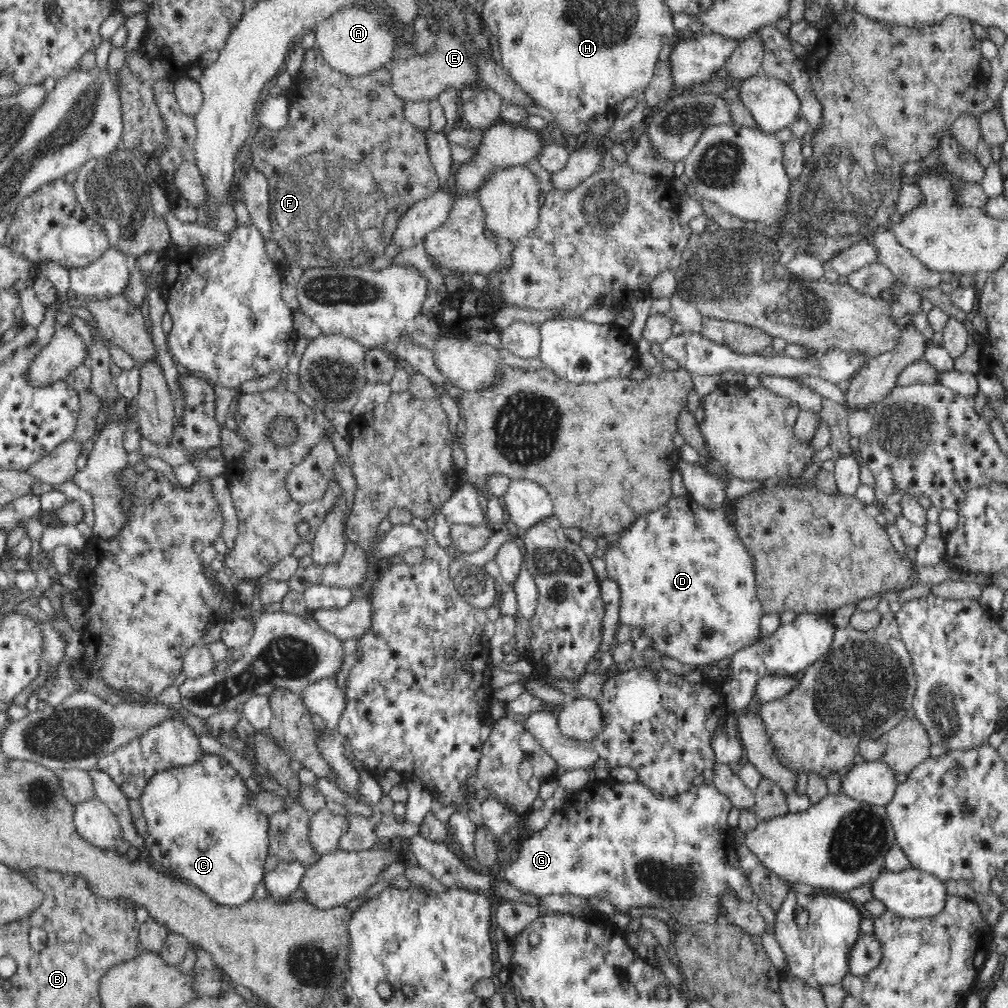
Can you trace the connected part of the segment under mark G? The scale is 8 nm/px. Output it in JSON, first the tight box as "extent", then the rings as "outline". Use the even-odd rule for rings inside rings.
{"extent":[506,779,755,927],"outline":[[[616,779],[604,781],[589,780],[583,787],[574,792],[573,803],[562,806],[559,813],[550,817],[546,828],[530,834],[530,840],[522,840],[521,847],[515,860],[506,868],[506,880],[520,889],[522,893],[532,894],[536,897],[546,897],[550,895],[573,895],[578,897],[598,897],[608,901],[609,905],[624,913],[631,909],[656,908],[664,909],[670,915],[670,921],[676,923],[676,927],[684,925],[684,922],[695,923],[724,923],[724,903],[722,898],[728,896],[737,898],[742,902],[754,902],[755,894],[750,883],[749,874],[739,865],[739,858],[736,849],[736,839],[733,836],[733,829],[728,825],[728,813],[732,810],[733,802],[722,794],[714,785],[694,785],[689,791],[682,794],[670,796],[662,795],[650,786],[644,784],[642,780],[637,779],[633,782],[616,781]]]}

